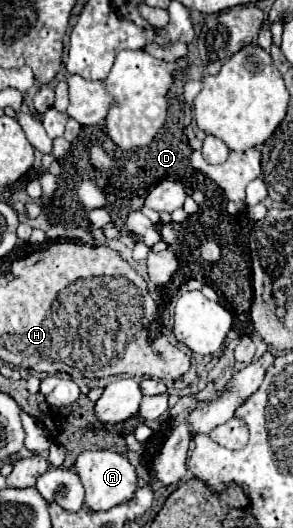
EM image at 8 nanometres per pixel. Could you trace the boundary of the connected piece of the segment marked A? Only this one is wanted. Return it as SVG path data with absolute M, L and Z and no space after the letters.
M98 449L98 451L84 451L76 465L74 465L76 473L82 479L82 485L86 489L86 499L84 503L92 509L92 511L108 511L116 505L122 505L126 501L130 501L138 489L138 475L136 475L136 467L120 453L110 451L110 449Z

